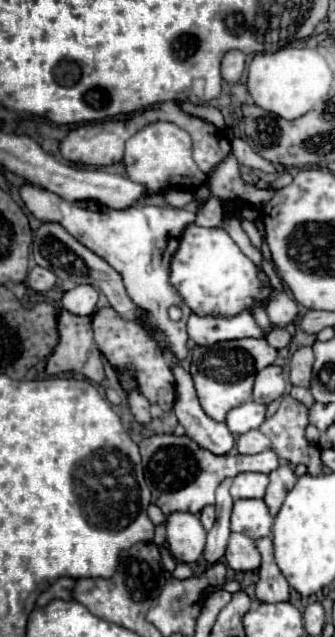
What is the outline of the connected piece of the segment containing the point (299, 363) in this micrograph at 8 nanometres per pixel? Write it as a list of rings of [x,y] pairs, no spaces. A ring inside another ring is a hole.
[[[301,347],[295,351],[291,357],[291,367],[289,367],[289,379],[293,385],[299,387],[309,387],[311,385],[311,369],[313,369],[313,349],[311,347]]]

